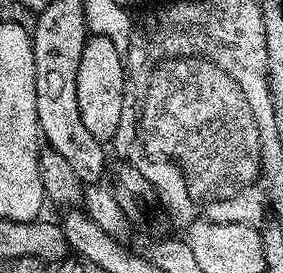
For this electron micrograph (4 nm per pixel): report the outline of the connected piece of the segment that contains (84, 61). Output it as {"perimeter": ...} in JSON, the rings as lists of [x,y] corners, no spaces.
{"perimeter":[[[91,36],[84,47],[84,55],[80,55],[76,99],[80,107],[80,119],[84,119],[84,127],[88,127],[88,131],[92,131],[98,141],[113,142],[120,127],[122,109],[128,105],[126,89],[128,93],[128,70],[124,64],[123,50],[112,39]]]}

